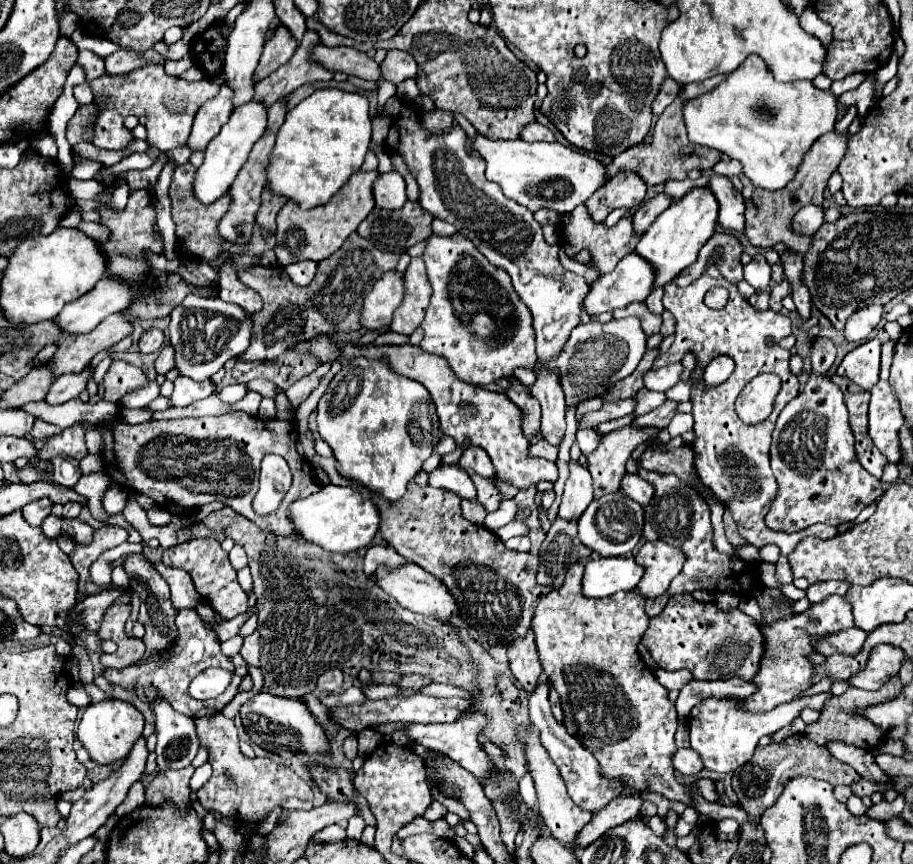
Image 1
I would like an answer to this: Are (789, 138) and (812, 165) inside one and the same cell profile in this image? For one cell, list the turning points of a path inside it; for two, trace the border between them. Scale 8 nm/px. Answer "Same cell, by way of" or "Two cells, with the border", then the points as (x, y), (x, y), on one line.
Two cells, with the border (780, 189), (788, 185), (796, 176), (805, 154), (812, 148), (812, 145), (815, 145), (820, 137), (834, 130)

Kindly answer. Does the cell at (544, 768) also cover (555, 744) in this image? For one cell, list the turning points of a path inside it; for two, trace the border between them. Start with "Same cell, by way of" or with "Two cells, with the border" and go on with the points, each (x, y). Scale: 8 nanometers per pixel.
Two cells, with the border (531, 724), (539, 732), (541, 744), (544, 745), (552, 761), (556, 763), (557, 768), (560, 770), (568, 795), (578, 807), (582, 808)

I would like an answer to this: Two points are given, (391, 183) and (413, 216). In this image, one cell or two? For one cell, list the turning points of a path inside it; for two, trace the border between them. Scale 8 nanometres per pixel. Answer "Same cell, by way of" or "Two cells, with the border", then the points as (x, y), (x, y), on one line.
Two cells, with the border (375, 206), (378, 206), (380, 209), (385, 210), (398, 210), (404, 207), (406, 201), (409, 200)

